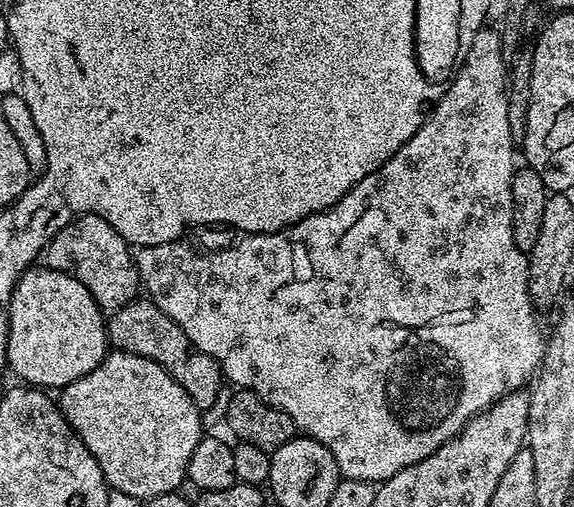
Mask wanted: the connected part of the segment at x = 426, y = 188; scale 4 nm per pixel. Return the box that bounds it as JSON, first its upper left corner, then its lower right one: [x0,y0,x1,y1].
[135,27,546,483]

